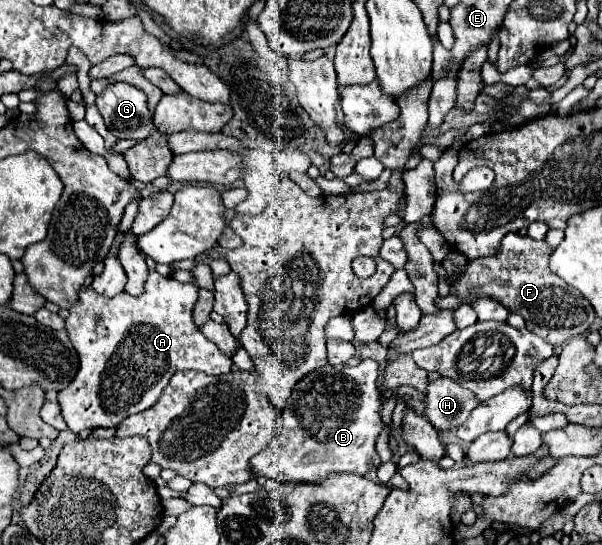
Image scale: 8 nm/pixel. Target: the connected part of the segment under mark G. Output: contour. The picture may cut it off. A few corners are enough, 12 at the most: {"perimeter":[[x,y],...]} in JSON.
{"perimeter":[[109,85],[95,105],[117,139],[151,135],[147,95]]}

